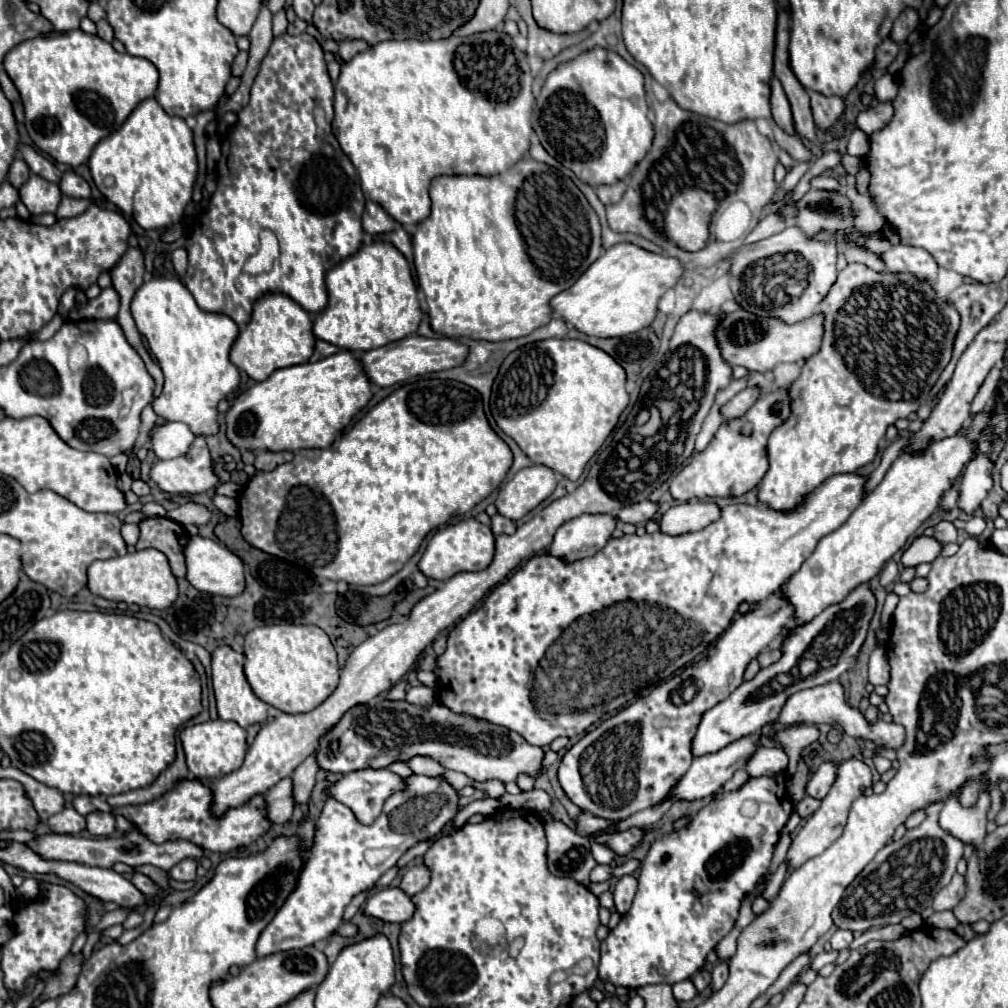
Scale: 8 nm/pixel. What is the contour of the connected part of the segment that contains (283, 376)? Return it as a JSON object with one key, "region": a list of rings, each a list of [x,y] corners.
{"region":[[[338,352],[334,356],[328,356],[318,362],[298,364],[290,368],[276,370],[270,378],[264,382],[256,382],[252,388],[242,392],[230,410],[226,412],[226,438],[232,446],[240,450],[270,450],[270,452],[296,452],[302,448],[328,448],[336,434],[350,424],[356,412],[360,412],[368,400],[370,400],[370,382],[360,366],[360,362],[354,358],[352,352]]]}

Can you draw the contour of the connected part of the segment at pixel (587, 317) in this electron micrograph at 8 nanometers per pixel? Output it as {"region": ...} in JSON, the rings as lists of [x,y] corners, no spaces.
{"region":[[[616,244],[608,248],[568,290],[556,294],[550,300],[550,306],[554,312],[558,312],[564,318],[566,324],[572,324],[576,330],[584,332],[586,336],[622,338],[652,324],[660,296],[678,282],[680,274],[682,274],[682,266],[676,258],[652,254],[634,244]]]}

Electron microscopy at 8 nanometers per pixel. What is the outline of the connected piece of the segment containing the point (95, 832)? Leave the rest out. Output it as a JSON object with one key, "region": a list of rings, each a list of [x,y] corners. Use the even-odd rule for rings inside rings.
{"region":[[[92,812],[86,816],[86,822],[88,822],[88,832],[92,836],[112,836],[116,830],[116,820],[112,814]]]}

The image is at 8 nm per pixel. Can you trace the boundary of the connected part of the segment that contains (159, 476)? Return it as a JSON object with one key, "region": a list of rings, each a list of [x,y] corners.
{"region":[[[196,438],[186,456],[154,462],[150,480],[168,494],[202,494],[214,490],[218,478],[212,472],[206,440]]]}

